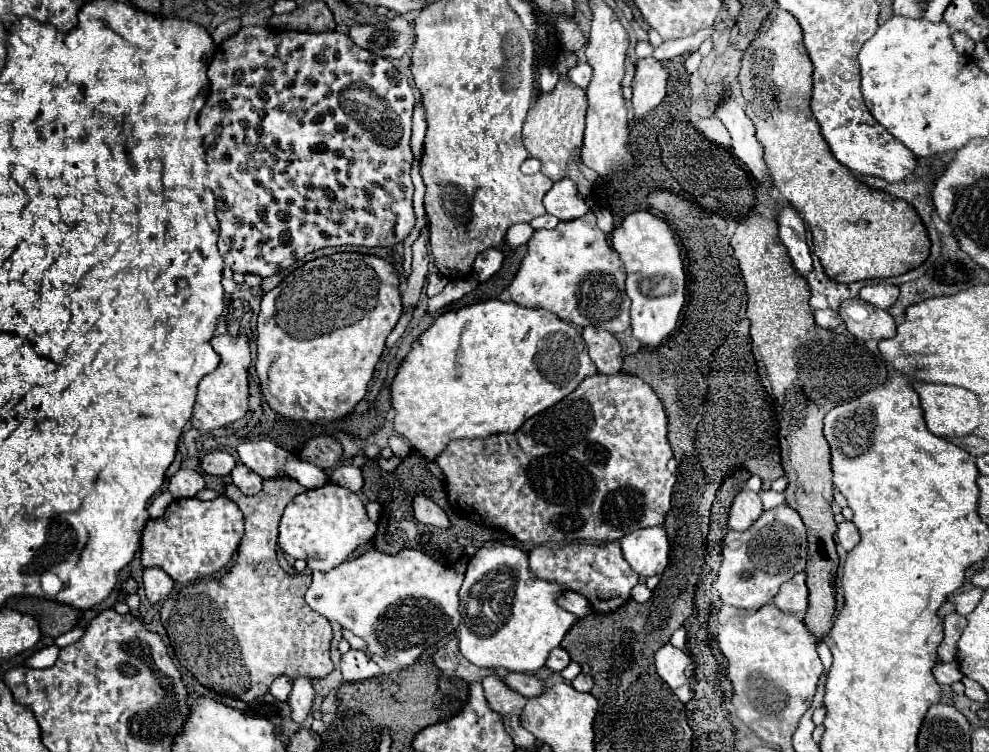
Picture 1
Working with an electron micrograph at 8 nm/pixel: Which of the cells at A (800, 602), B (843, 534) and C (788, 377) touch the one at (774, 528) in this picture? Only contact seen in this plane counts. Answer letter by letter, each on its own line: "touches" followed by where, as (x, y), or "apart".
A: touches (783, 583)
B: apart
C: touches (805, 531)

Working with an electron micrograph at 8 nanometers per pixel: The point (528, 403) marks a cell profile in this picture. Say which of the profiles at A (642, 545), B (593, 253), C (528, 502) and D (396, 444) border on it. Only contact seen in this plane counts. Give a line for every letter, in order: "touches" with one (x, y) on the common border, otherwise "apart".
A: apart
B: touches (544, 309)
C: touches (518, 427)
D: touches (399, 434)

